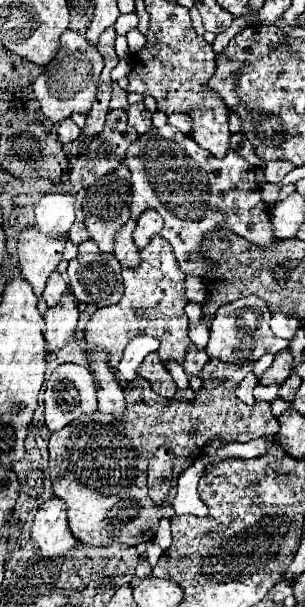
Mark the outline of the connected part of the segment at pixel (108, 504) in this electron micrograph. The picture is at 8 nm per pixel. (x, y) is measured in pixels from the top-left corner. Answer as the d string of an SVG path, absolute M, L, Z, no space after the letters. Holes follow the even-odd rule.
M208 361L200 373L204 387L188 403L162 399L144 379L136 377L124 389L124 413L104 415L94 411L90 415L80 415L82 421L78 425L66 425L64 429L54 431L48 443L50 479L54 495L68 505L68 521L74 537L88 545L138 545L154 539L158 521L174 517L168 501L162 507L150 503L146 487L148 461L160 443L166 443L174 451L174 469L186 469L200 457L200 449L213 439L246 443L258 437L276 435L278 419L272 415L270 402L248 405L234 395L238 383L250 372L252 365L230 367L230 363ZM242 419L246 437L242 437Z

